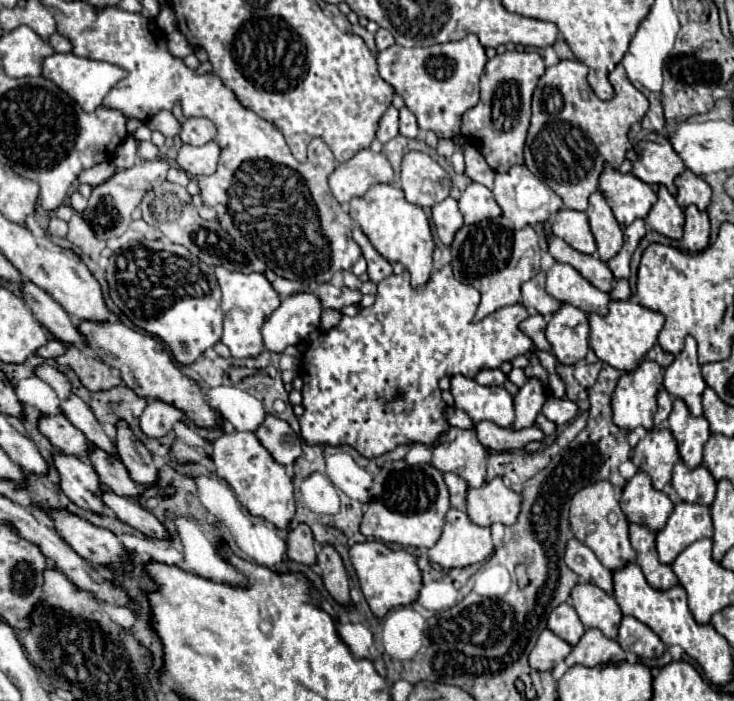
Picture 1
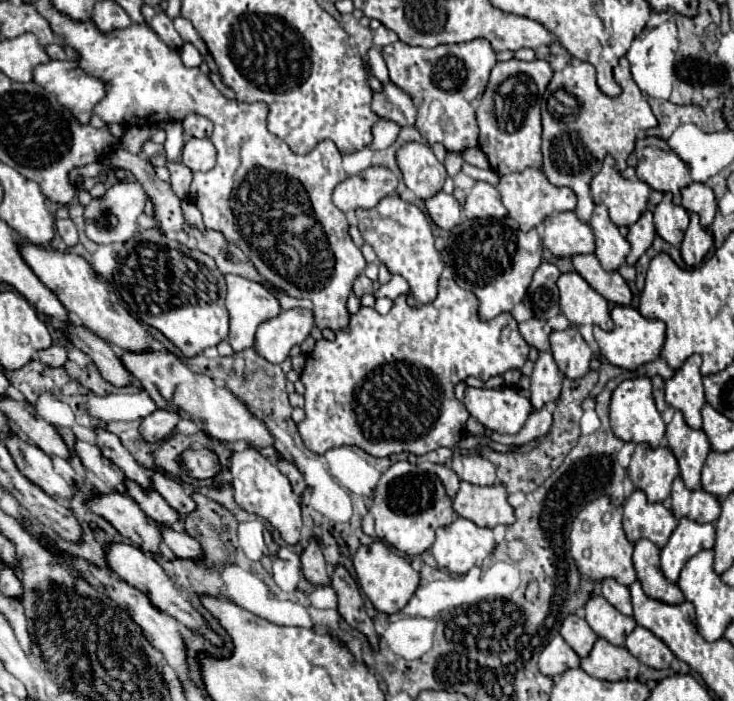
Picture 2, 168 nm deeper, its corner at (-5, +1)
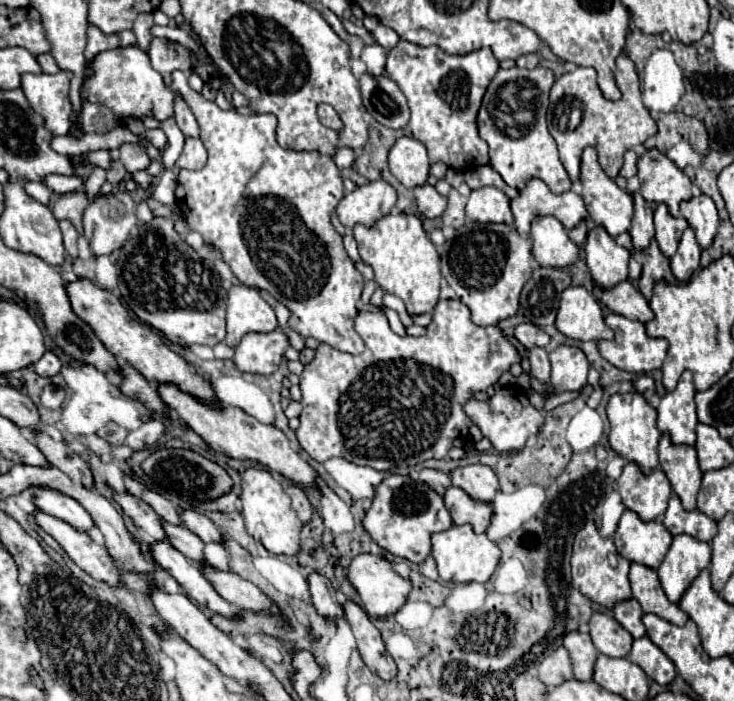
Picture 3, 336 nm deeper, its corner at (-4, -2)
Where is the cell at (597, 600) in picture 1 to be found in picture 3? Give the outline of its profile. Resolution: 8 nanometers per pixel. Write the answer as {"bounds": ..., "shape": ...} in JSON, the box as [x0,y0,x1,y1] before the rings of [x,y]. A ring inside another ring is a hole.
{"bounds":[590,612,632,658],"shape":[[[596,612],[590,622],[590,636],[594,646],[600,654],[606,654],[610,658],[626,658],[632,646],[632,636],[618,626],[616,618],[608,612]]]}

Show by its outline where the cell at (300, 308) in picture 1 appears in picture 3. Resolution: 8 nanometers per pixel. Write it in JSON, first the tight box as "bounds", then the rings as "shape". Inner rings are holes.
{"bounds":[234,330,288,374],"shape":[[[274,330],[270,334],[246,334],[236,346],[234,364],[240,372],[250,374],[272,374],[276,372],[284,350],[288,348],[288,338]]]}

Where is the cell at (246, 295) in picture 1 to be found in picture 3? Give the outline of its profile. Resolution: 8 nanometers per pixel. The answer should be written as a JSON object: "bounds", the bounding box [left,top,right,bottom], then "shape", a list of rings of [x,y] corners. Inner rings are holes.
{"bounds":[226,286,278,346],"shape":[[[232,286],[228,292],[226,308],[226,344],[238,346],[248,332],[272,332],[278,328],[272,306],[260,296],[258,290],[248,286]]]}

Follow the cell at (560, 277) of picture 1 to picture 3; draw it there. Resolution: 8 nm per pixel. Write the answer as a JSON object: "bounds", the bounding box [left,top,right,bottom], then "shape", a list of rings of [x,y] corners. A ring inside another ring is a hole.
{"bounds":[556,286,614,342],"shape":[[[570,286],[564,290],[556,316],[556,328],[566,338],[582,342],[614,338],[614,332],[604,324],[602,308],[596,298],[582,286]]]}

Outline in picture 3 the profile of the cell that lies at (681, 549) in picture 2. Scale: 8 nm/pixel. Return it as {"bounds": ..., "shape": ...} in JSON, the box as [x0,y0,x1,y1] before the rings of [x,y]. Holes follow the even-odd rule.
{"bounds":[656,534,710,604],"shape":[[[680,534],[672,540],[670,550],[656,572],[670,602],[678,604],[690,582],[708,566],[710,544],[700,542],[688,534]]]}

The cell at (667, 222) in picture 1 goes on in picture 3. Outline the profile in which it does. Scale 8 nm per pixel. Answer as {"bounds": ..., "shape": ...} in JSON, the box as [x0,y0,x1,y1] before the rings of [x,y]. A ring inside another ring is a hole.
{"bounds":[654,204,688,258],"shape":[[[658,204],[658,208],[654,210],[654,224],[656,242],[662,254],[666,254],[666,258],[672,258],[676,254],[682,232],[688,228],[688,222],[684,218],[674,218],[664,204]]]}

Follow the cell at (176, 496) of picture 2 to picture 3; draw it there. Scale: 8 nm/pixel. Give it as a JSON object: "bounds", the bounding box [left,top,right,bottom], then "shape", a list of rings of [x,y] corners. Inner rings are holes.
{"bounds":[180,510,222,544],"shape":[[[186,510],[180,514],[186,528],[192,530],[196,536],[200,536],[200,540],[204,542],[214,542],[214,544],[222,544],[222,530],[204,514],[198,514],[194,510]]]}

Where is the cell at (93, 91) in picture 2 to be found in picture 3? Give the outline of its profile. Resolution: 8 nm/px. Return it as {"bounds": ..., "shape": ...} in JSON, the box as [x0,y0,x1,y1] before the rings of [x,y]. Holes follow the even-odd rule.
{"bounds":[22,72,72,136],"shape":[[[70,72],[58,74],[24,74],[22,76],[22,92],[26,100],[38,114],[42,114],[46,128],[52,136],[62,136],[70,132],[70,114],[72,104],[68,100]]]}

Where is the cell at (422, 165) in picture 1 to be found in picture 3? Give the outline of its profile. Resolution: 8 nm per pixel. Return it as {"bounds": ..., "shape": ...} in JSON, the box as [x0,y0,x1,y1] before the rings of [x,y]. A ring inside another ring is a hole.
{"bounds":[388,136,430,188],"shape":[[[400,136],[388,152],[388,164],[390,164],[390,172],[406,188],[426,184],[430,162],[428,162],[426,146],[420,140]]]}

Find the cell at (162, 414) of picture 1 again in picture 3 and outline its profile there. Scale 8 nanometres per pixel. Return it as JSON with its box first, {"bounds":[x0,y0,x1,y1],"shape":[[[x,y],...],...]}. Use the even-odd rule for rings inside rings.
{"bounds":[124,418,164,450],"shape":[[[150,418],[146,422],[140,424],[140,428],[128,432],[124,444],[130,450],[144,450],[148,446],[152,446],[154,442],[158,442],[158,438],[164,434],[164,424],[158,418]]]}

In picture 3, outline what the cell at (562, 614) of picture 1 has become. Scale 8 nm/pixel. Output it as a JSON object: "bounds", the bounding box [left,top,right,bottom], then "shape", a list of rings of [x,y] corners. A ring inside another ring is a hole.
{"bounds":[564,632,598,682],"shape":[[[584,632],[566,634],[564,648],[570,652],[570,660],[574,666],[574,678],[578,678],[580,682],[592,680],[598,650],[596,650],[590,634],[584,634]]]}

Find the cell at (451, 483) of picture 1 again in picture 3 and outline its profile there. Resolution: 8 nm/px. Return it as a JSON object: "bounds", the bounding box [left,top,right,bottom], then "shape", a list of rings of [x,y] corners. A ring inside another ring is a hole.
{"bounds":[420,468,452,494],"shape":[[[424,468],[424,470],[420,470],[420,480],[424,484],[428,484],[438,494],[444,494],[452,486],[450,476],[446,472],[440,472],[440,470],[426,470]]]}

